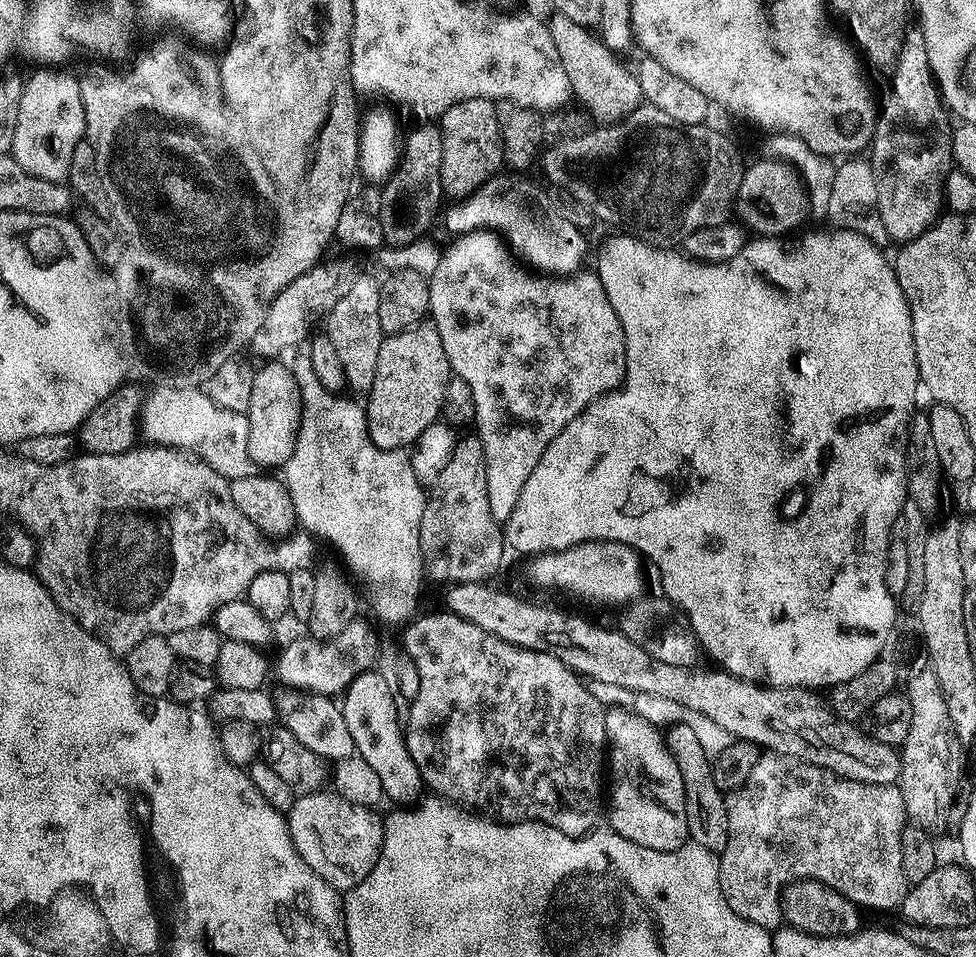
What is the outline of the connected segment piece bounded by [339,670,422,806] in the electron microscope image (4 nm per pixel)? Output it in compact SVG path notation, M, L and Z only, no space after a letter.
M369 670L350 681L342 693L339 706L342 718L346 720L346 730L350 730L350 738L354 738L356 755L374 769L374 774L378 774L378 782L382 782L385 797L404 806L417 799L416 794L422 789L422 781L418 766L414 766L414 758L410 758L404 731L398 726L394 696L380 673Z

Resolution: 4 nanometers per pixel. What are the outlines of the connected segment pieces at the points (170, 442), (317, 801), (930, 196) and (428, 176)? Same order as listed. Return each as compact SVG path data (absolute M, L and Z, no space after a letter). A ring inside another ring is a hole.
M157 387L154 393L149 393L147 400L142 409L142 436L146 439L145 441L151 442L153 445L162 447L162 448L179 448L181 452L189 453L193 456L198 457L199 460L204 460L214 469L218 474L222 474L225 480L233 480L234 478L246 478L247 476L255 476L258 472L258 466L256 463L252 461L250 458L250 446L248 443L250 442L250 426L248 425L248 417L243 412L230 412L225 408L220 408L216 403L212 401L210 397L208 397L207 391L201 390L199 388L194 389L168 389Z
M331 790L307 792L304 796L296 796L292 805L286 809L286 831L292 839L294 850L298 850L302 862L306 862L306 866L310 866L310 870L314 870L314 874L318 874L322 882L334 886L337 892L346 894L351 888L358 886L358 882L362 882L366 874L370 874L380 853L384 837L384 821L379 815L376 817L376 814L371 808L346 802Z
M918 26L905 27L900 38L900 50L896 54L894 67L892 72L892 85L888 88L888 93L884 96L884 105L879 105L878 115L876 117L876 127L872 130L872 143L870 145L870 163L873 168L874 178L877 182L877 208L878 214L881 215L882 223L886 226L886 234L889 241L907 242L918 238L918 234L922 234L931 224L936 223L942 212L944 204L944 178L950 171L952 164L952 138L950 135L950 113L944 106L944 101L940 98L940 90L936 86L936 80L932 77L932 71L928 65L928 55L926 54L926 38L922 34L922 30Z
M424 122L408 137L403 137L402 151L392 175L380 188L381 204L378 213L384 240L392 246L403 246L415 241L436 216L436 207L442 201L440 171L442 170L442 134L432 122Z

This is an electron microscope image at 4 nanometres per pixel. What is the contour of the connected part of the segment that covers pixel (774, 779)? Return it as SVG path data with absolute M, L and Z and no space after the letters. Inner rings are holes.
M765 751L758 758L750 778L742 787L736 789L727 797L728 801L728 841L724 851L719 853L720 861L720 885L722 894L726 894L726 902L730 902L730 910L750 922L754 926L762 926L769 930L781 927L784 918L784 890L789 884L799 880L817 880L830 887L835 892L841 892L850 902L854 902L857 908L892 908L899 909L900 903L906 898L909 890L909 882L906 874L902 874L902 830L908 820L908 811L902 802L902 794L896 784L871 784L870 782L858 782L848 780L844 776L835 776L827 768L819 768L813 764L806 764L802 760L795 760L793 756L783 756L777 752Z

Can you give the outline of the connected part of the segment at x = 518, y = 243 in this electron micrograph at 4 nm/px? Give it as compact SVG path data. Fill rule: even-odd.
M497 174L492 179L471 192L459 201L457 208L452 208L448 212L448 228L452 232L460 232L456 234L476 234L481 230L495 230L501 237L502 235L508 239L507 247L513 253L517 252L526 263L532 268L537 268L537 273L547 274L552 278L568 278L573 274L581 271L580 263L584 260L584 255L588 252L588 244L584 241L585 233L579 228L575 228L570 223L558 218L550 200L547 200L534 185L528 180L523 180L523 175L508 174L512 176L504 176L505 174Z

